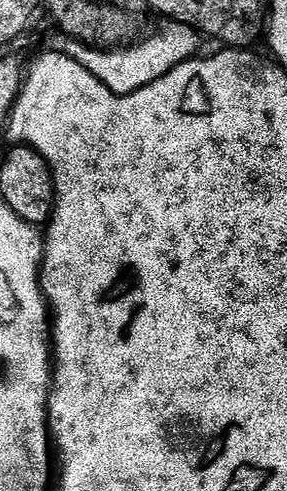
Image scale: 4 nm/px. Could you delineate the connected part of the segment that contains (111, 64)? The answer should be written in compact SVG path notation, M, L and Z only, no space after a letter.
M176 23L166 24L166 29L153 33L149 38L138 40L128 47L120 49L93 49L82 41L66 40L63 45L64 52L76 59L80 65L87 67L99 83L103 83L112 93L127 94L139 91L151 83L155 83L160 77L165 77L177 65L196 58L198 34L188 25Z

